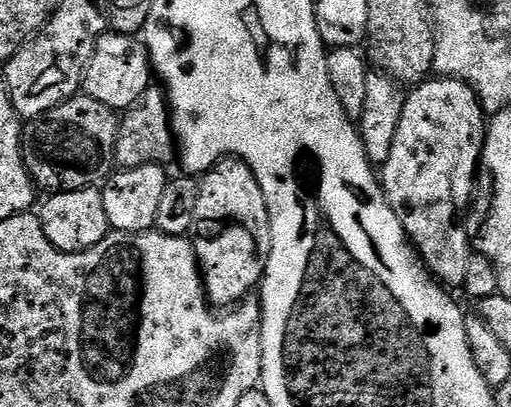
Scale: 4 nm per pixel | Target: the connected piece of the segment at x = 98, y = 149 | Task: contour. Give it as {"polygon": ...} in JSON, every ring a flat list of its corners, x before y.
{"polygon":[[85,96,69,98,56,108,29,119,22,128,22,159,26,171,34,179,35,187,39,191,46,190,45,192,50,194,58,194,61,190,85,190,101,183,104,175,111,169,109,166,114,162,119,121,119,115,112,108,100,104,100,100]]}

